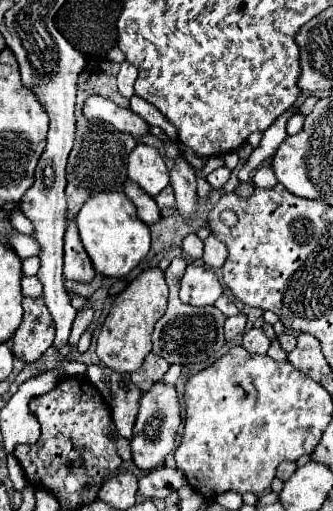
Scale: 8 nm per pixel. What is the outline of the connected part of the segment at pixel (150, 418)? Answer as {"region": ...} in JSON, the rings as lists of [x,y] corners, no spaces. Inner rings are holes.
{"region":[[[160,380],[160,384],[152,384],[152,388],[146,390],[140,400],[140,412],[136,418],[134,438],[132,438],[134,464],[140,470],[152,470],[152,468],[158,468],[160,464],[164,464],[164,458],[174,448],[174,438],[176,438],[178,426],[180,426],[178,392],[174,386],[168,386],[168,384],[164,384],[164,380]]]}

